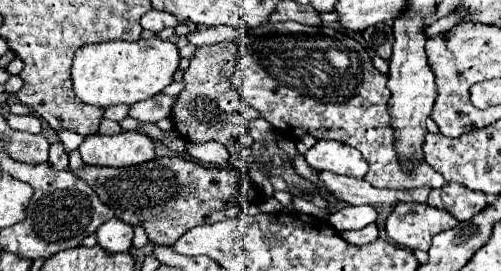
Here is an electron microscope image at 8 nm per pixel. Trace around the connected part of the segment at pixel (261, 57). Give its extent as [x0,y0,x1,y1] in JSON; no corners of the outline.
[232,21,446,189]

